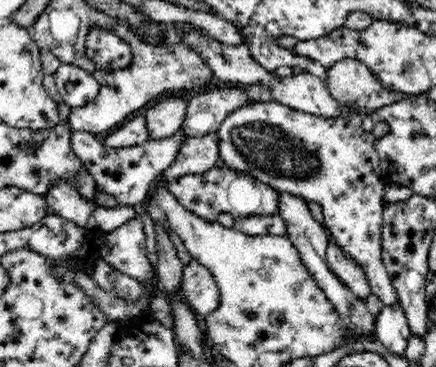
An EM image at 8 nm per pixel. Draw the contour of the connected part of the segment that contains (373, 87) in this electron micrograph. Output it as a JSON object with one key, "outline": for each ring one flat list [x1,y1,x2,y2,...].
{"outline":[[345,58,337,64,333,64,329,70,327,70,327,80,325,80,325,86,327,90,331,92,331,96,339,102,341,110,347,114,349,110,357,112,357,114,371,114,379,108,385,108,385,106,391,106,395,102,401,102,401,100,411,100,415,94,403,94,403,92,389,92,385,90,373,76,373,72,359,60,355,58]]}

